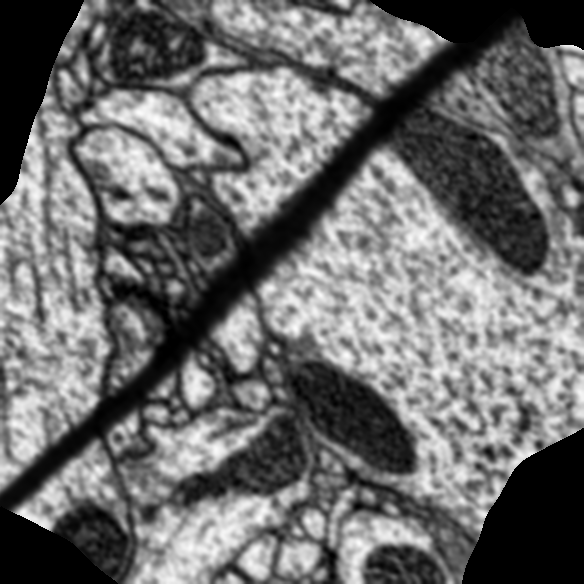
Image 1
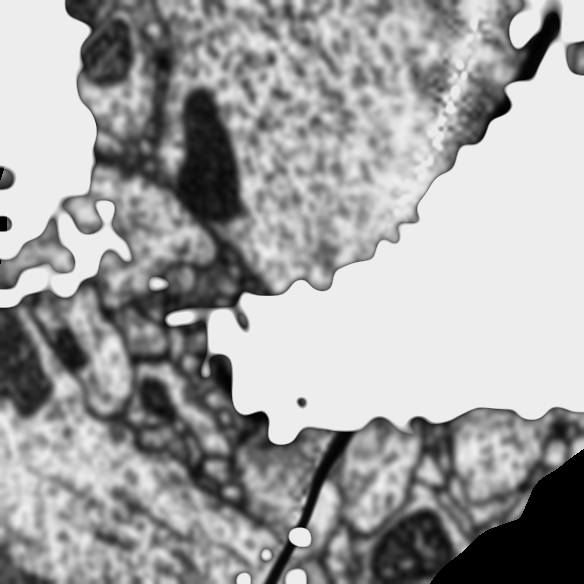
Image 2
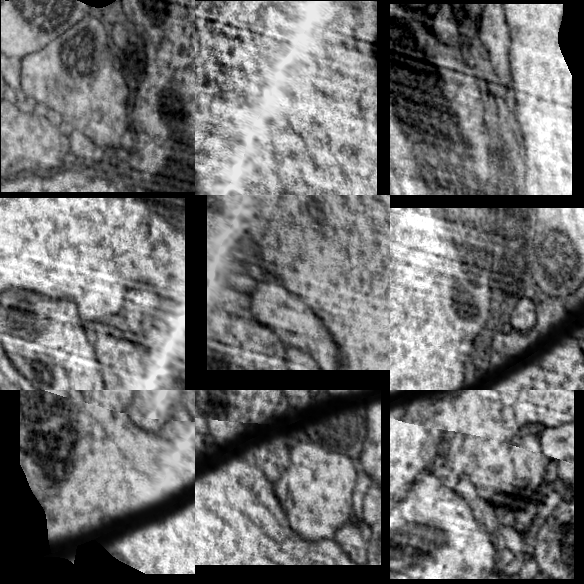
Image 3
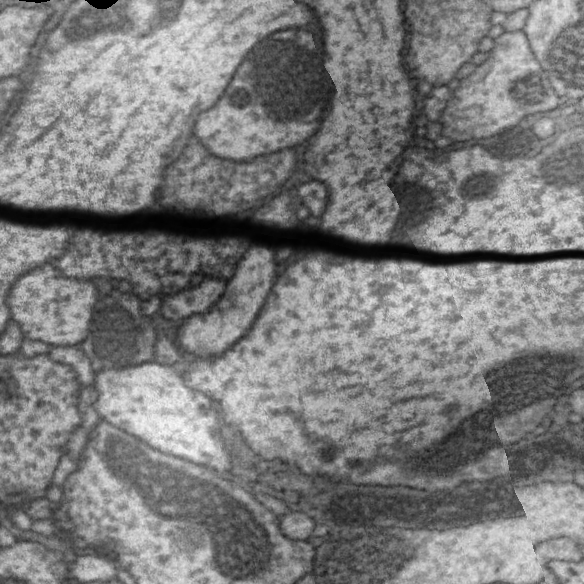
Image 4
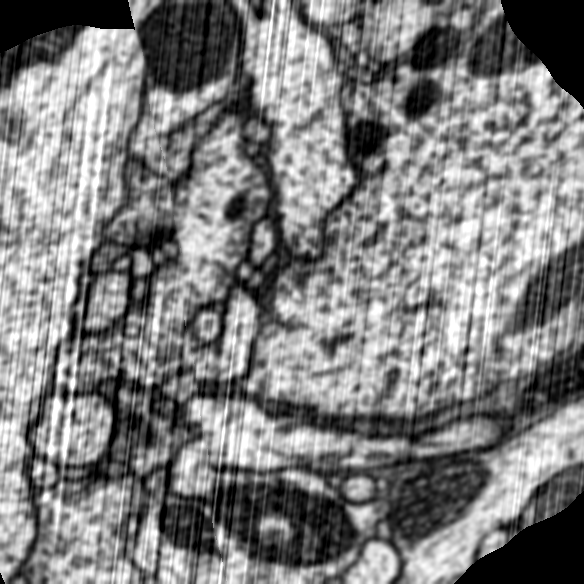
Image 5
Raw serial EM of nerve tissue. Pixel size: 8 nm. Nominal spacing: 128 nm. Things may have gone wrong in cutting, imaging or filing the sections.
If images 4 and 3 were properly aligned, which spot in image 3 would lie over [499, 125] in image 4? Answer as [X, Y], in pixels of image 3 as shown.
[110, 84]

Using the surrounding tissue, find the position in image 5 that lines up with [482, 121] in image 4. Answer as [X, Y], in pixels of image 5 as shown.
[403, 39]

